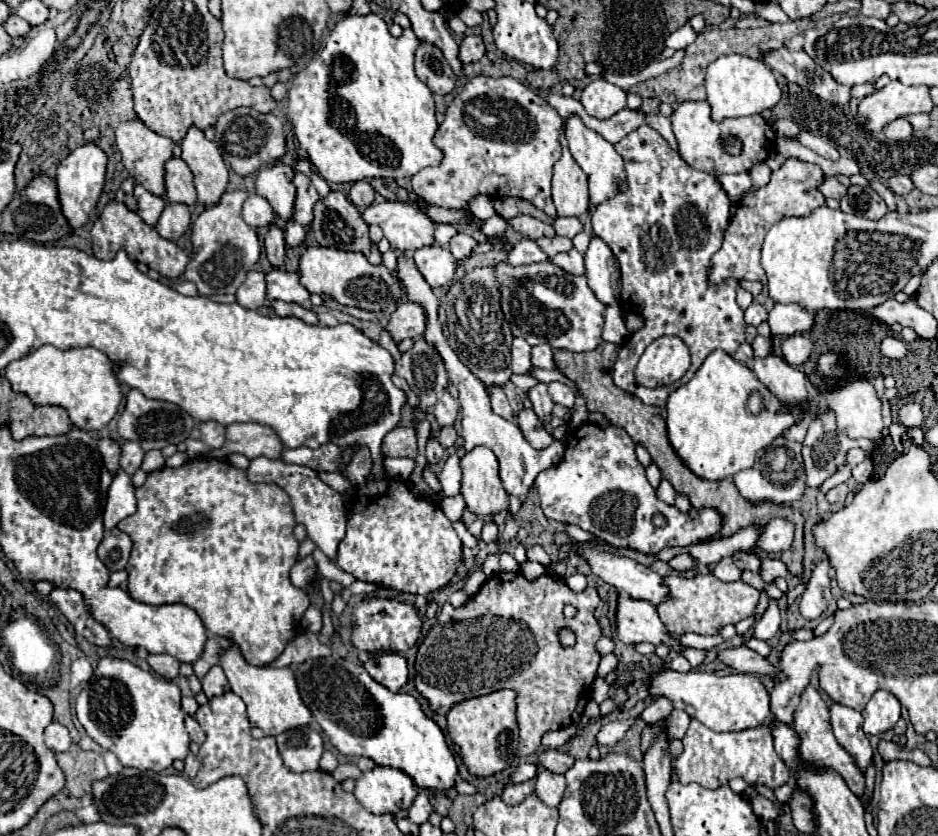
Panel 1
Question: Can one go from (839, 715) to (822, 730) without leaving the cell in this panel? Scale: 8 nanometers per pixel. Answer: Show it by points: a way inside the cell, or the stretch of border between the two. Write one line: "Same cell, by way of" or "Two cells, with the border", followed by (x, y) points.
Two cells, with the border (830, 708), (830, 721), (838, 743), (849, 754), (853, 755), (857, 766), (865, 772)

